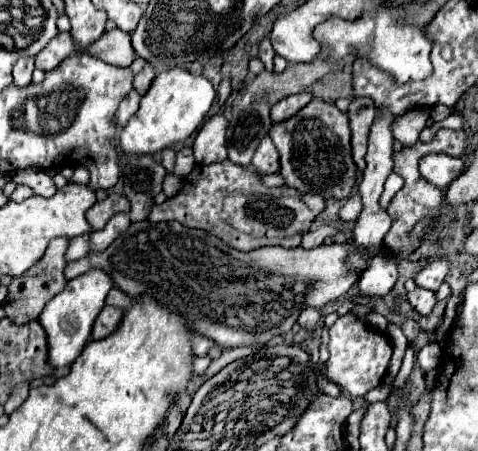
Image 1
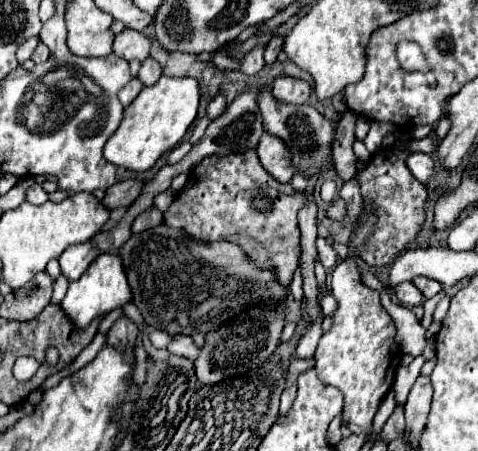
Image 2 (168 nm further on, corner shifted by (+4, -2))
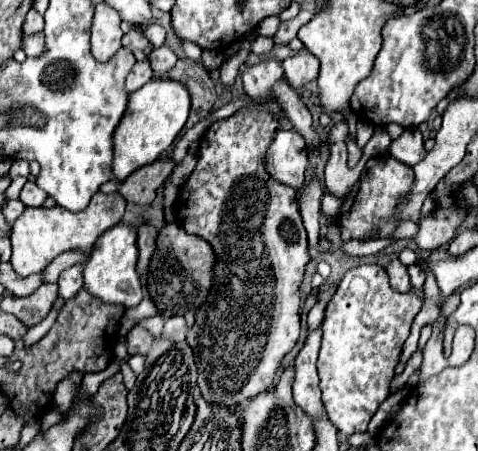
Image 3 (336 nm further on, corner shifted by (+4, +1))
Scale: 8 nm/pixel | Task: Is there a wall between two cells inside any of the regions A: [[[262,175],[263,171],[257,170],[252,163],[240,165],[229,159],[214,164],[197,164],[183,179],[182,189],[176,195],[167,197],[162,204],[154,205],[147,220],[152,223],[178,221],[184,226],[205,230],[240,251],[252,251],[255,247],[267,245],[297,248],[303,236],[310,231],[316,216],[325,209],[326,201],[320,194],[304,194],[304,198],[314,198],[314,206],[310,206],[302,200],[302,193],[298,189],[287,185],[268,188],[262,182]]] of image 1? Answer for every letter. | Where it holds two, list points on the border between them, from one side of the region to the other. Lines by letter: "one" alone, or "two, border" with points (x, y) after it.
A: one

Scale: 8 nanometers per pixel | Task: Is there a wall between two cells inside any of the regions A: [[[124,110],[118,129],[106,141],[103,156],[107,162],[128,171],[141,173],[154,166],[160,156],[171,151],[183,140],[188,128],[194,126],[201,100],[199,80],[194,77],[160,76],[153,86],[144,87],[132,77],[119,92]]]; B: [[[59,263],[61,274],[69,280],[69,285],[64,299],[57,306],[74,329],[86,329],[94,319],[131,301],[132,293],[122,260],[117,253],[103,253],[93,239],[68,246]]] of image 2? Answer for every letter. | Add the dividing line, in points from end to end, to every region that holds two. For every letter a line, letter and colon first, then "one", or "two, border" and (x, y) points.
A: two, border (145, 87), (133, 102), (124, 108)
B: two, border (102, 252), (77, 279), (69, 281)

